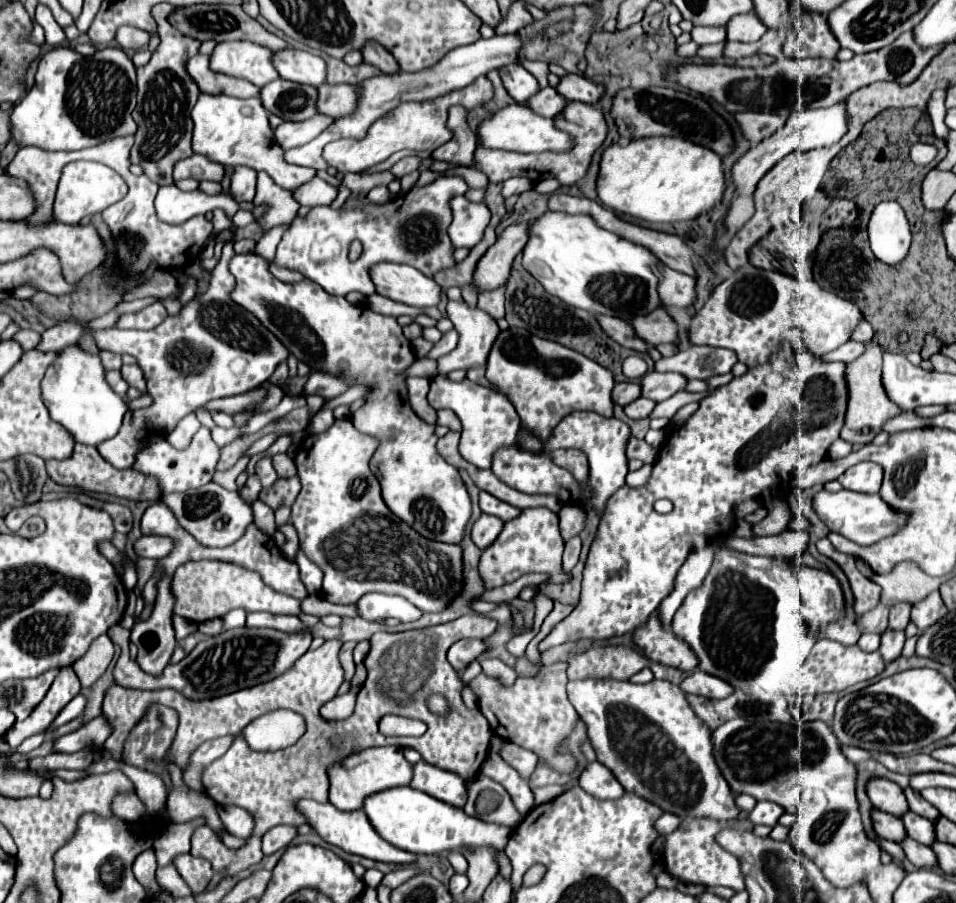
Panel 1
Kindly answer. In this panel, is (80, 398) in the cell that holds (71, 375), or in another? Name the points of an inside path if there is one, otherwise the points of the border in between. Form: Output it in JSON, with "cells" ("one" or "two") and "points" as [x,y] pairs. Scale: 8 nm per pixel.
{"cells":"one","points":[[70,389]]}

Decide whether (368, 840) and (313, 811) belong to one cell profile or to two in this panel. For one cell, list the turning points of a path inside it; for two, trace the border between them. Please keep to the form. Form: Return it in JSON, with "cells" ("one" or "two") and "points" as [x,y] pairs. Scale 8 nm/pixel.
{"cells":"one","points":[[341,824]]}

